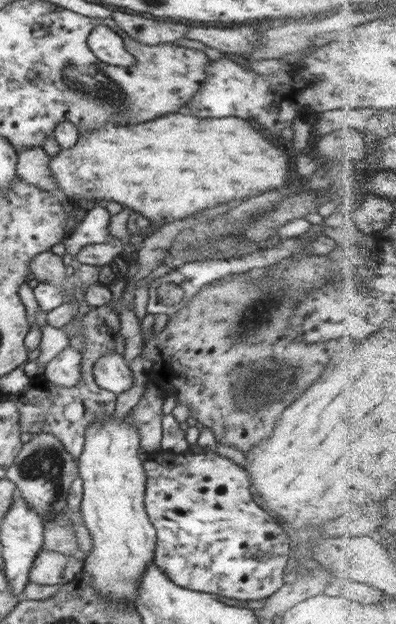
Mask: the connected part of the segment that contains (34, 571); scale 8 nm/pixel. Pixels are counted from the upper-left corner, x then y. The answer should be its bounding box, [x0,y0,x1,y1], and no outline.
[27,550,83,585]

